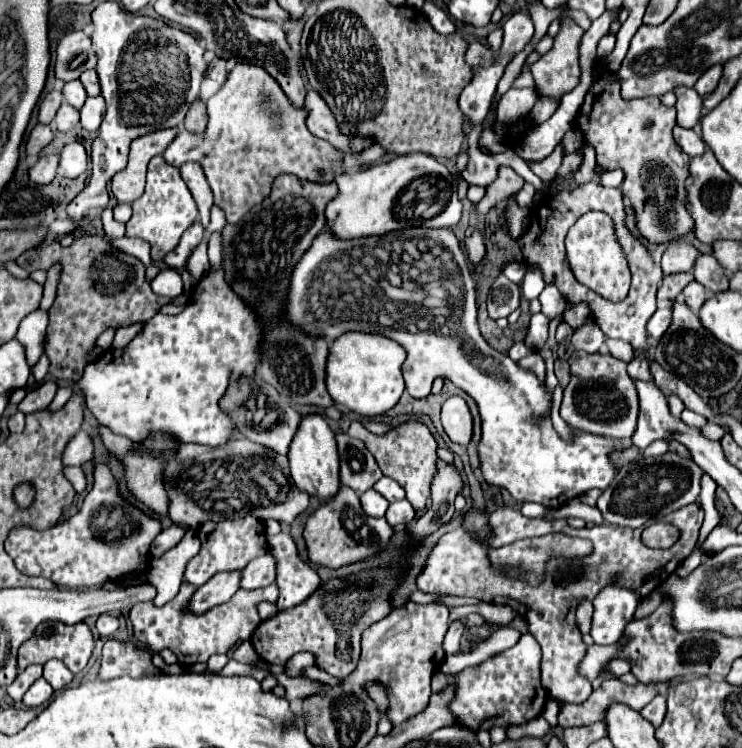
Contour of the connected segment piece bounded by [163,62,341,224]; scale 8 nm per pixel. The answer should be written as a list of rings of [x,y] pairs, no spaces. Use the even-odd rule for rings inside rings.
[[[239,62],[227,76],[225,84],[221,90],[209,98],[207,102],[207,112],[209,112],[209,124],[207,124],[207,136],[195,136],[187,132],[185,128],[177,132],[175,140],[167,146],[163,152],[163,158],[171,166],[183,166],[187,160],[195,160],[203,166],[207,182],[213,190],[217,206],[223,208],[227,222],[237,224],[255,204],[259,204],[271,190],[271,184],[275,176],[289,172],[305,180],[313,182],[331,182],[333,174],[341,172],[339,160],[341,154],[327,144],[325,140],[315,138],[307,126],[305,126],[305,112],[303,108],[291,108],[287,96],[279,88],[279,84],[265,72],[265,68],[257,64],[245,64]],[[319,170],[325,170],[325,176],[319,176]]]

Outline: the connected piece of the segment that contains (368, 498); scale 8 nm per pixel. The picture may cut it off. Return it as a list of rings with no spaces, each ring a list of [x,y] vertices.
[[[367,490],[367,492],[363,492],[359,498],[361,498],[361,506],[363,506],[363,510],[365,510],[367,516],[373,516],[373,518],[385,516],[389,502],[383,500],[383,496],[379,496],[379,492]]]

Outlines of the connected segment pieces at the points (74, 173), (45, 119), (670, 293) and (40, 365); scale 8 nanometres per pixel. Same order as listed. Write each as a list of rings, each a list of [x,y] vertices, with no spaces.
[[[71,142],[61,150],[59,168],[65,178],[79,178],[87,170],[87,154],[81,142]]]
[[[61,90],[49,92],[39,106],[39,122],[41,124],[51,124],[51,120],[55,118],[61,104],[63,104],[63,92]]]
[[[691,272],[665,276],[663,282],[661,282],[661,286],[659,286],[659,290],[657,290],[657,300],[659,302],[673,302],[691,280],[693,280],[693,274]]]
[[[41,354],[39,362],[33,366],[33,376],[35,376],[35,380],[37,380],[37,382],[43,382],[45,376],[47,376],[47,370],[49,370],[49,360],[47,360],[45,354]]]

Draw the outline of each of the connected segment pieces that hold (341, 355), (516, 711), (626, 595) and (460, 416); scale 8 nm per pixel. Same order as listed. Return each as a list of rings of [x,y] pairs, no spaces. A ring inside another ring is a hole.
[[[347,332],[335,340],[329,348],[327,360],[327,390],[335,404],[341,404],[353,410],[359,416],[373,418],[391,410],[405,388],[401,376],[401,364],[405,360],[405,350],[385,336],[363,334],[363,332]]]
[[[527,632],[513,648],[491,656],[475,668],[465,668],[463,672],[459,672],[455,676],[455,704],[451,706],[451,712],[455,712],[459,724],[469,726],[473,732],[479,732],[493,726],[517,726],[537,718],[549,698],[549,694],[545,694],[547,690],[541,686],[539,680],[539,660],[541,648],[535,636]]]
[[[619,580],[607,582],[593,600],[593,624],[591,638],[595,644],[615,644],[623,634],[623,628],[633,620],[633,612],[639,600],[631,588],[625,588]]]
[[[453,396],[447,404],[443,404],[441,422],[443,422],[443,428],[451,442],[461,444],[461,446],[467,446],[471,442],[473,420],[471,420],[469,408],[463,398]]]

